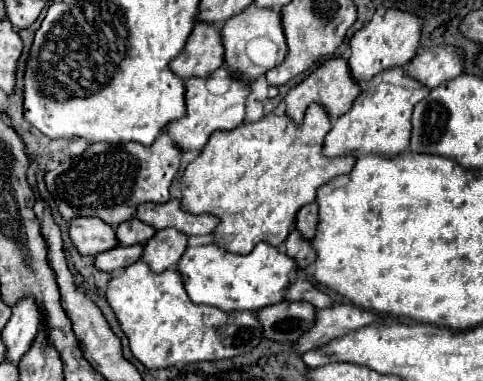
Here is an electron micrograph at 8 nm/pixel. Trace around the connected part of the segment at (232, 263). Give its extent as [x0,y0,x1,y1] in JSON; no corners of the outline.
[178,242,298,312]

